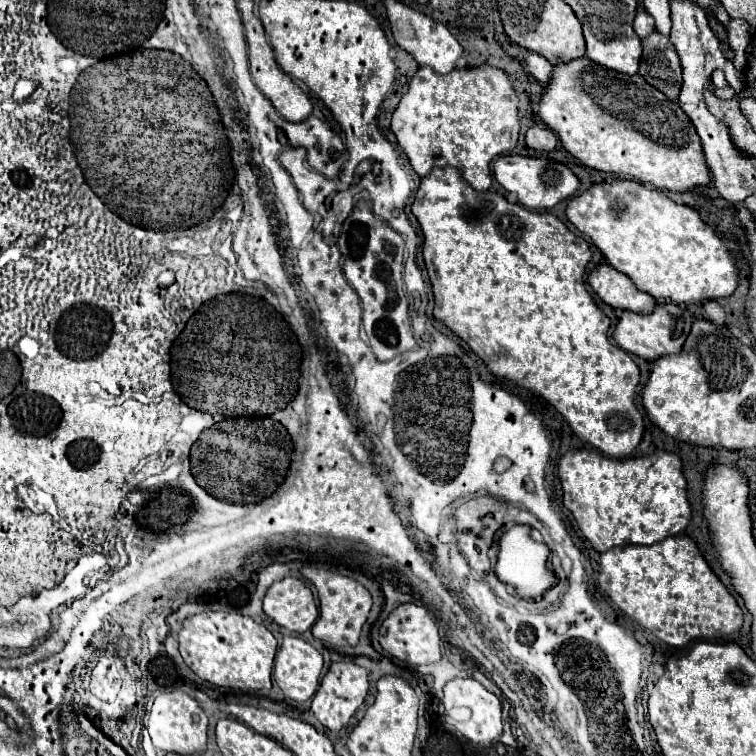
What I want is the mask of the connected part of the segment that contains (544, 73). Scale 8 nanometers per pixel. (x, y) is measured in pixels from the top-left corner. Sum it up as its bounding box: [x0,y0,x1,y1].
[525,51,553,85]

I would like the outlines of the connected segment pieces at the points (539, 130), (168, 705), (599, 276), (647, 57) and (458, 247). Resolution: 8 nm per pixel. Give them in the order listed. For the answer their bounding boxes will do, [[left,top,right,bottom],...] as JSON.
[[527,125,557,153],[147,689,207,755],[589,265,655,313],[639,31,681,101],[411,167,643,457]]

